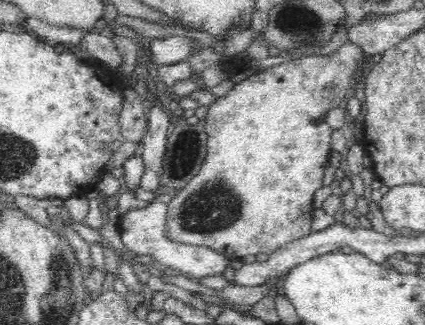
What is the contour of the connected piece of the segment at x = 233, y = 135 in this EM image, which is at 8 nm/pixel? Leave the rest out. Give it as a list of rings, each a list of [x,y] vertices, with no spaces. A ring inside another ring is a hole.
[[[349,40],[343,41],[340,48],[337,48],[329,55],[309,55],[291,57],[288,55],[288,61],[268,67],[263,71],[255,72],[251,77],[248,77],[236,83],[232,89],[224,97],[217,98],[214,104],[209,106],[205,117],[205,131],[208,135],[207,155],[204,162],[192,180],[184,188],[173,196],[173,199],[167,204],[167,215],[165,224],[165,233],[168,239],[182,244],[191,244],[192,246],[206,246],[222,253],[225,257],[231,260],[242,259],[250,254],[271,253],[283,247],[285,244],[298,240],[299,237],[308,236],[312,229],[312,218],[314,212],[314,194],[318,188],[322,188],[324,184],[324,170],[329,166],[330,154],[332,150],[332,128],[327,124],[326,112],[330,108],[342,106],[342,102],[346,100],[346,90],[350,88],[351,82],[354,80],[357,68],[363,58],[363,52],[360,46],[355,45]]]

